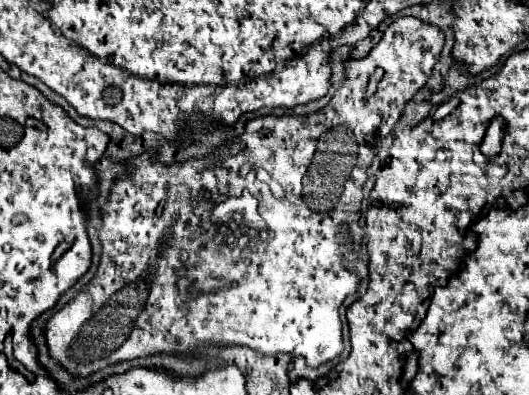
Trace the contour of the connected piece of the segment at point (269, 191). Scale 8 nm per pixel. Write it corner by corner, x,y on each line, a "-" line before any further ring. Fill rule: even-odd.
400,17
388,25
380,43
364,59
350,59
344,63
348,79
320,113
291,117
260,116
246,125
242,140
240,136
219,147
224,149
238,143
235,155
208,155
204,159
188,159
186,163
162,165
160,161
154,161
154,153
146,153
146,157
130,161
130,167
134,169
114,183
110,201
100,207
104,223
100,227
102,259
98,273
64,309
54,313
46,325
50,355
74,377
86,377
112,361
146,357
158,351
188,353
196,351
200,345
220,343
246,345
264,355
300,355
310,367
318,367
338,357
342,353
342,323
338,309
348,295
356,293
360,283
358,275
352,275
342,267
336,239
338,225
348,223
354,241
360,243
362,231
358,227
358,211
362,187
366,183
366,169
372,163
374,149
392,131
406,101
426,85
436,61
440,59
442,47
444,33
436,25
424,23
416,17
-
352,143
356,143
356,163
350,169
-
245,169
254,169
251,170
256,175
253,178
259,178
260,186
262,182
262,191
260,187
257,199
258,213
264,221
271,219
273,227
270,233
268,225
266,231
255,232
253,223
240,215
232,220
216,222
212,221
212,211
211,216
204,215
208,213
206,207
214,208
232,195
232,185
236,183
236,177
246,175
-
200,201
206,201
206,205
198,207
-
244,259
249,259
250,263
245,263
-
192,289
202,293
198,295

